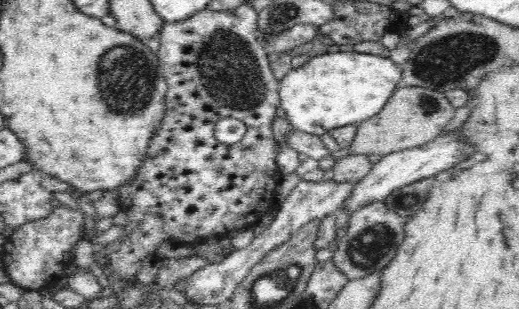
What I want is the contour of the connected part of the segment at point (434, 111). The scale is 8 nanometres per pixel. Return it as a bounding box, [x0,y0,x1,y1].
[332,84,456,160]

